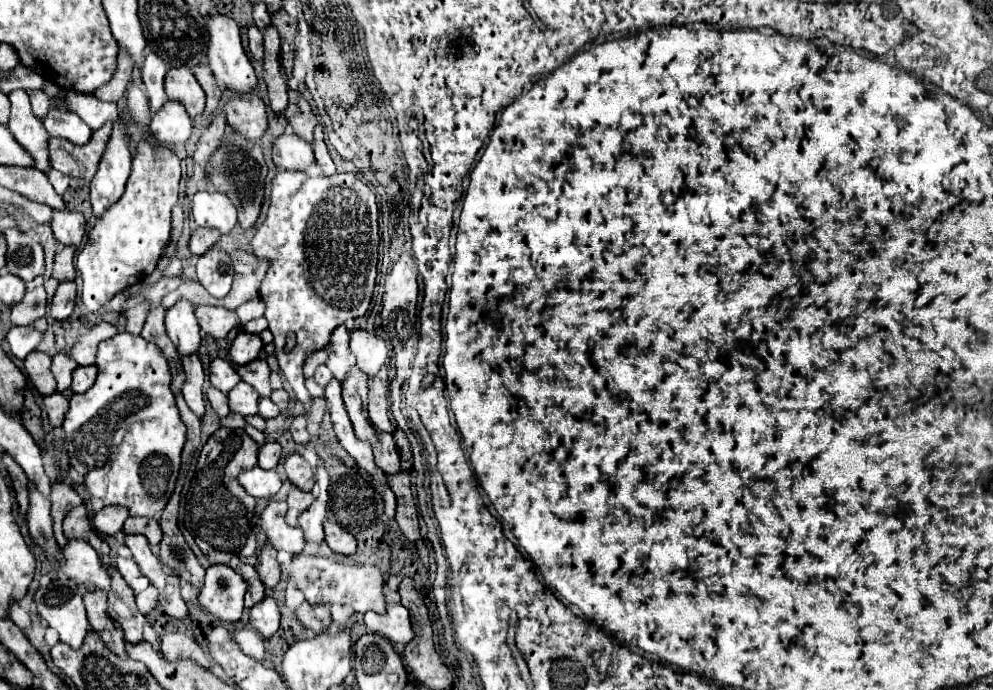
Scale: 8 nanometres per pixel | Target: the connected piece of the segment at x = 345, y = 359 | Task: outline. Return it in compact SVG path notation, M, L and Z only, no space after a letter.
M338 326L334 332L332 332L332 340L330 340L330 346L328 346L328 352L330 352L330 358L326 362L326 366L332 370L334 378L344 382L350 368L356 366L356 360L354 360L354 354L350 352L348 348L348 330L346 326Z

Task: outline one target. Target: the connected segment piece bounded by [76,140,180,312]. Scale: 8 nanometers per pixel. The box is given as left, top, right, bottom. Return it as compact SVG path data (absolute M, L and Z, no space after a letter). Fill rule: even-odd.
M140 140L138 154L132 160L132 174L126 192L92 226L86 246L78 252L76 266L82 274L82 304L96 312L116 292L144 282L158 264L158 258L170 236L170 210L178 202L180 160L166 146L152 148Z

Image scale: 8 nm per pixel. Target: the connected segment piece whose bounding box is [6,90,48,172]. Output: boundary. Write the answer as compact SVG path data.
M14 90L10 96L12 114L6 128L14 134L18 144L34 156L34 166L42 172L48 170L48 132L42 122L32 114L30 100L24 90Z

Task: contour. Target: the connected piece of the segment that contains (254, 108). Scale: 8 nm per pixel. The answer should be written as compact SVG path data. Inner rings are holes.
M258 96L250 98L232 98L224 106L228 124L246 136L248 140L260 142L264 132L268 130L268 116L266 106Z

